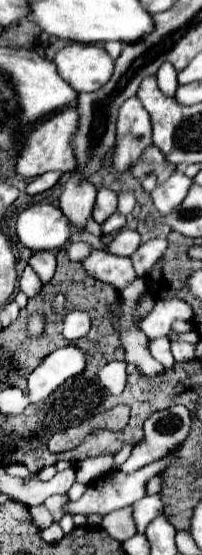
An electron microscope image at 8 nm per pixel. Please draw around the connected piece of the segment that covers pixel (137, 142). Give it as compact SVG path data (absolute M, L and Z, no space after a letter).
M136 96L128 98L118 112L118 136L114 150L114 168L128 172L130 166L140 158L142 150L152 144L150 116Z

